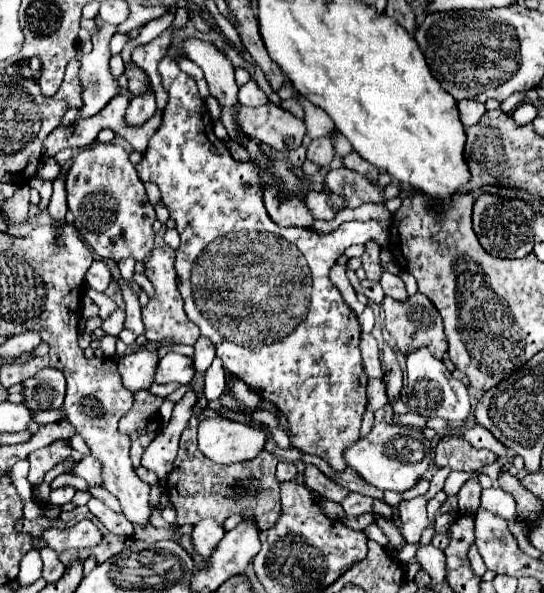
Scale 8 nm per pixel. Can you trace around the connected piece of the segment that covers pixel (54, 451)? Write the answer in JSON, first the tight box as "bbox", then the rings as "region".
{"bbox":[27,439,71,487],"region":[[[57,439],[55,443],[33,451],[27,459],[29,459],[29,483],[33,487],[43,483],[43,477],[49,469],[53,469],[57,463],[61,463],[63,459],[67,459],[71,455],[71,449],[67,447],[67,443],[63,439]]]}

